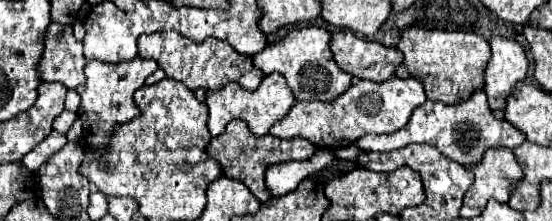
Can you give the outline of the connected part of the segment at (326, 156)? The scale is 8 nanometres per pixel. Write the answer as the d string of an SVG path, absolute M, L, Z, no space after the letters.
M317 149L313 157L295 163L275 163L267 167L265 173L265 187L271 197L281 197L297 189L297 185L315 175L317 171L329 167L335 161L335 153L329 149Z

